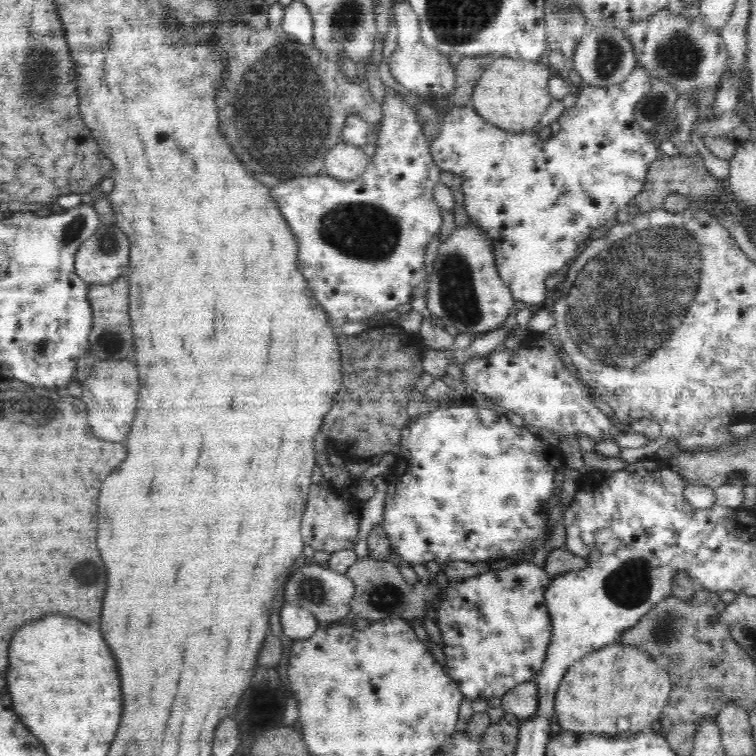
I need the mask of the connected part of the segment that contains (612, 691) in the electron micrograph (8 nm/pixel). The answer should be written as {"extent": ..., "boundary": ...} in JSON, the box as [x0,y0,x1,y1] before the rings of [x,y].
{"extent":[555,644,671,737],"boundary":[[[614,644],[583,656],[567,670],[556,690],[555,716],[564,731],[628,737],[659,720],[671,690],[669,675],[658,661],[634,646]]]}

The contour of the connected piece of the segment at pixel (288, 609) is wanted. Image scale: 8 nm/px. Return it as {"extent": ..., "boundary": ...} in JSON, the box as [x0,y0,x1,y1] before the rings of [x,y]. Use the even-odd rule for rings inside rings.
{"extent":[280,603,320,641],"boundary":[[[284,603],[280,610],[283,634],[296,641],[307,639],[320,627],[317,618],[305,608]]]}

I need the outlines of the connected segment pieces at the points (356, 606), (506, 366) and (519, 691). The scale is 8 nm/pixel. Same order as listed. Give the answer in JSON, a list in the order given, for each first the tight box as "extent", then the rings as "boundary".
[{"extent":[345,557,436,624],"boundary":[[[365,557],[352,564],[345,574],[354,583],[355,592],[350,600],[350,608],[351,615],[355,618],[364,618],[370,623],[401,618],[408,624],[416,620],[422,624],[424,615],[432,612],[434,608],[426,601],[426,594],[428,596],[436,594],[436,588],[428,583],[428,579],[420,579],[416,584],[408,584],[398,566],[390,560],[382,561]]]},{"extent":[461,338,650,448],"boundary":[[[536,338],[536,344],[526,344],[518,350],[504,349],[474,357],[461,364],[462,380],[469,392],[480,392],[494,404],[512,411],[532,427],[554,431],[560,440],[578,439],[580,434],[590,437],[593,443],[614,441],[621,448],[640,448],[650,443],[642,434],[619,431],[611,418],[596,408],[590,387],[572,376],[558,356],[550,340]]]},{"extent":[502,681,538,720],"boundary":[[[535,681],[524,682],[502,696],[502,707],[520,720],[534,718],[538,712],[538,686]]]}]

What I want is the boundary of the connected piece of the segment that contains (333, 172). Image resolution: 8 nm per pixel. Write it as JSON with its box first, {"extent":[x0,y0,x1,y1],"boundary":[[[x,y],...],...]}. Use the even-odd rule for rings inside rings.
{"extent":[323,142,369,181],"boundary":[[[342,142],[328,150],[323,170],[326,170],[328,176],[352,181],[364,174],[368,163],[369,157],[364,153],[363,147]]]}

